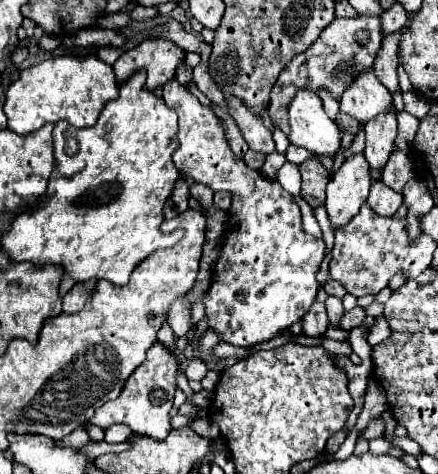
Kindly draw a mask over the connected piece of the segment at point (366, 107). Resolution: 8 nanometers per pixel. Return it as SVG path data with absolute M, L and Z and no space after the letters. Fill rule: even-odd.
M374 71L356 77L354 85L350 85L340 99L340 111L362 125L380 113L390 113L392 109L392 93L376 79Z

